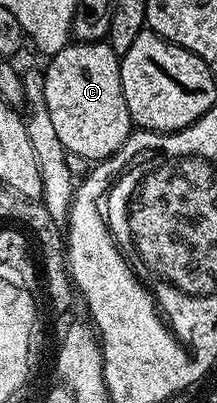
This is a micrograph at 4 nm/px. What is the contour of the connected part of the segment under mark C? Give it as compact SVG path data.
M69 42L62 50L53 54L47 63L48 68L43 69L46 107L66 152L78 154L90 162L99 162L112 156L134 131L132 115L122 94L120 56L107 42Z

